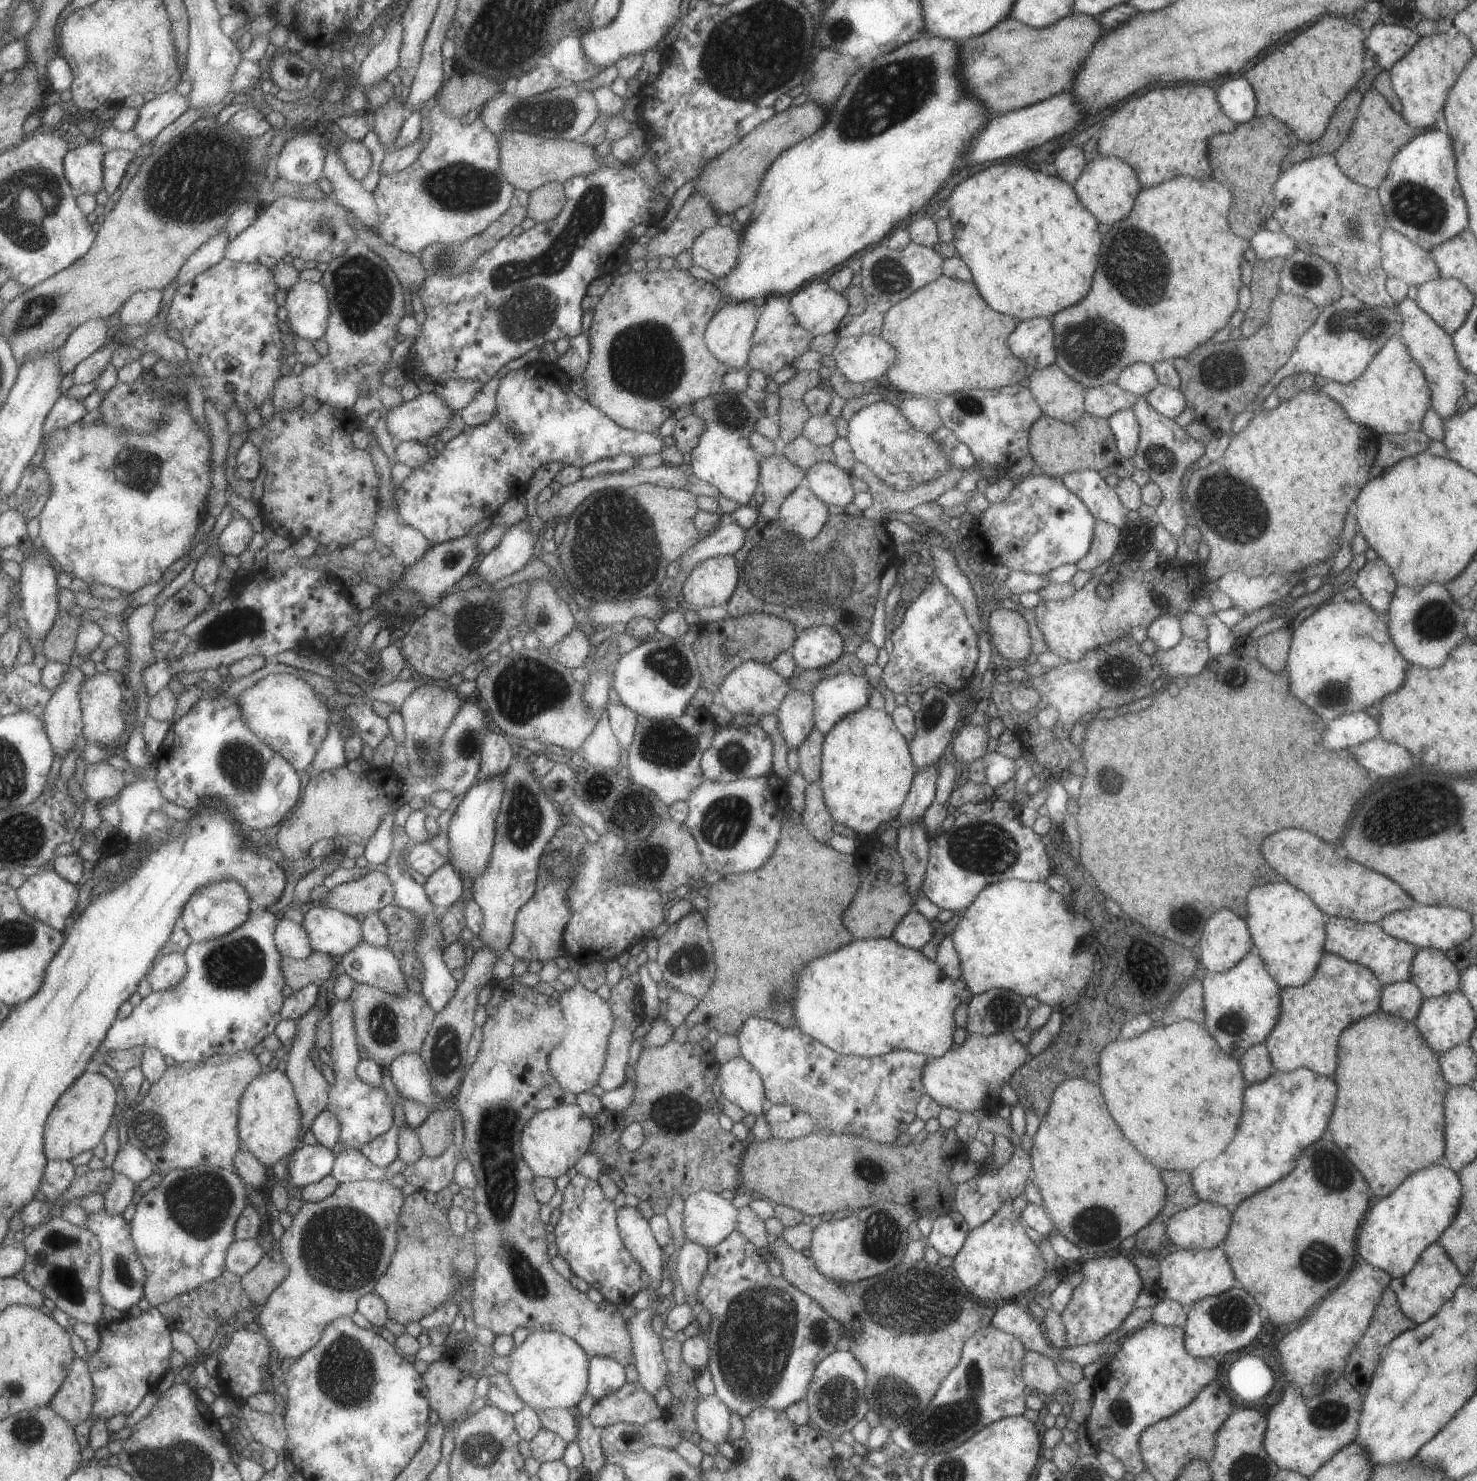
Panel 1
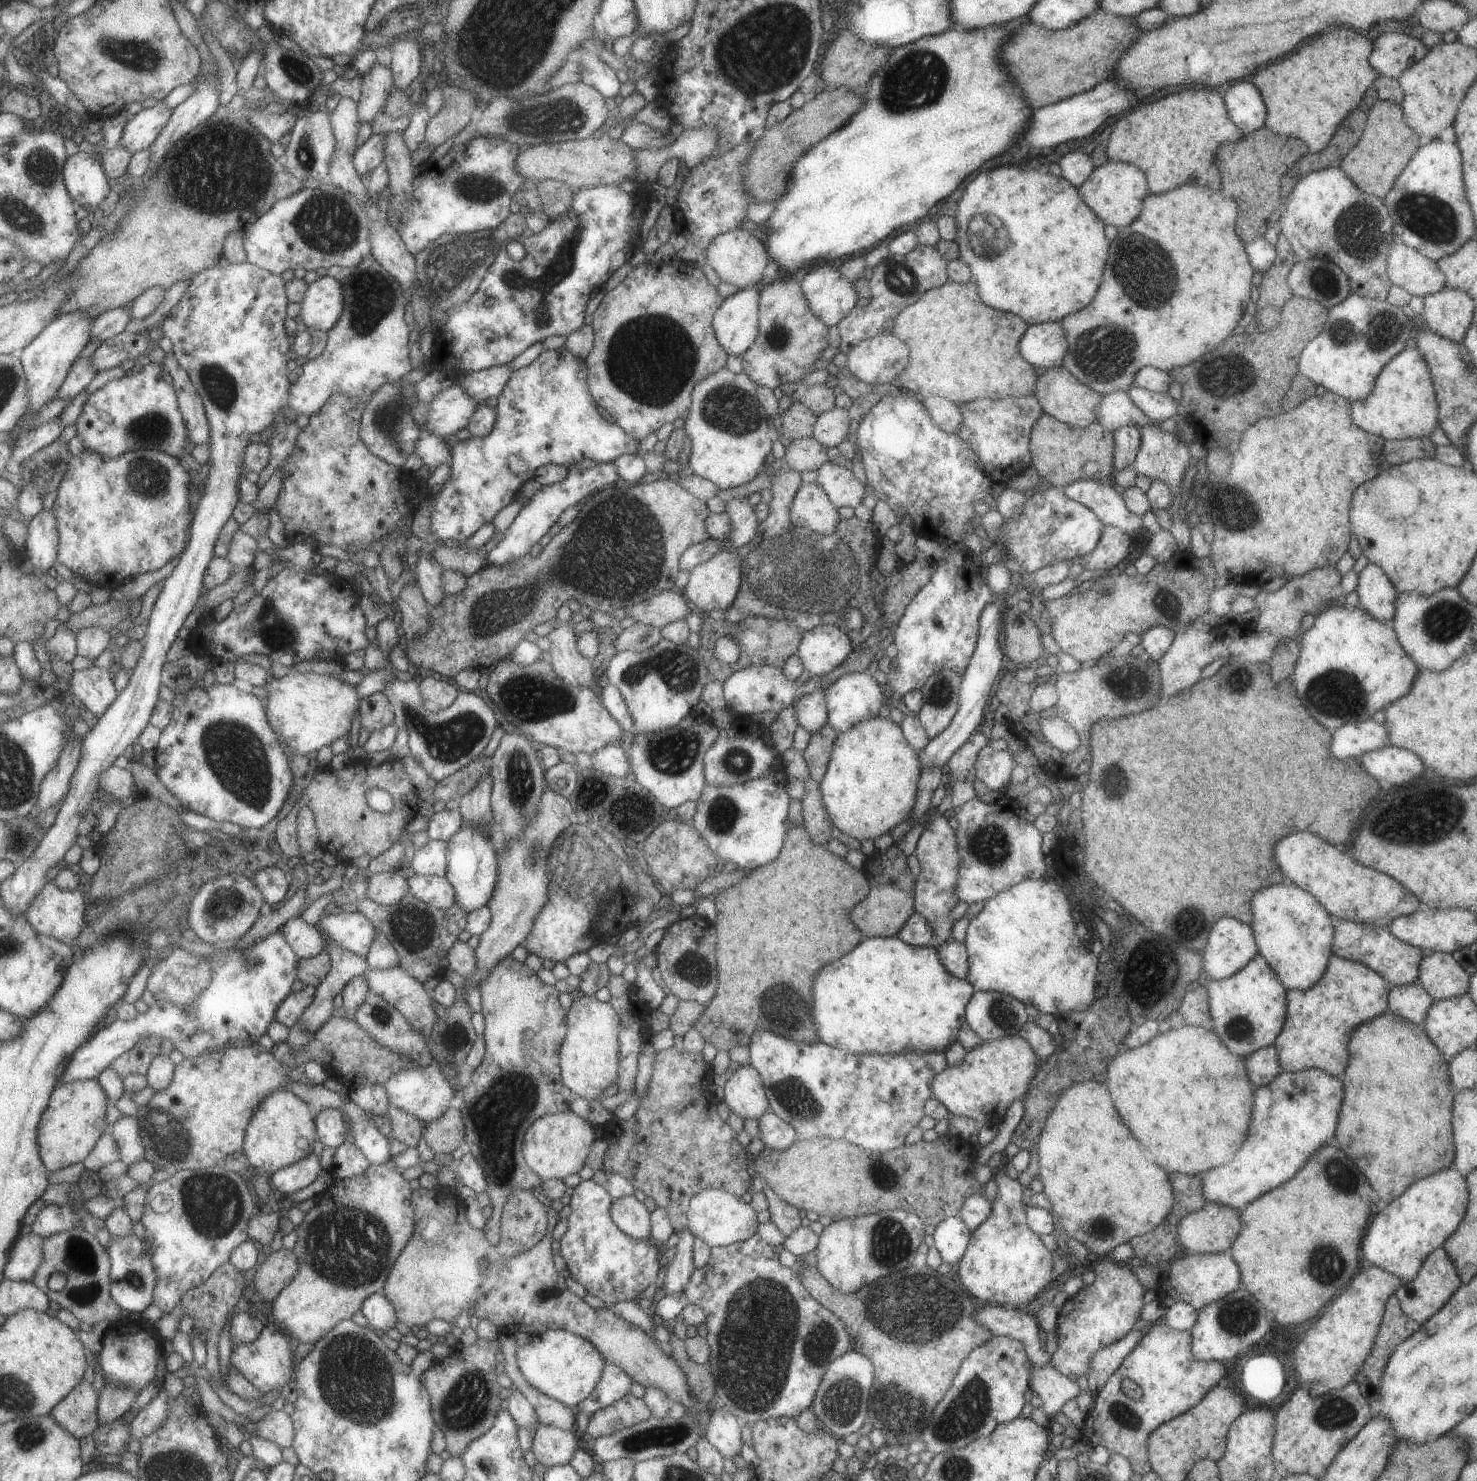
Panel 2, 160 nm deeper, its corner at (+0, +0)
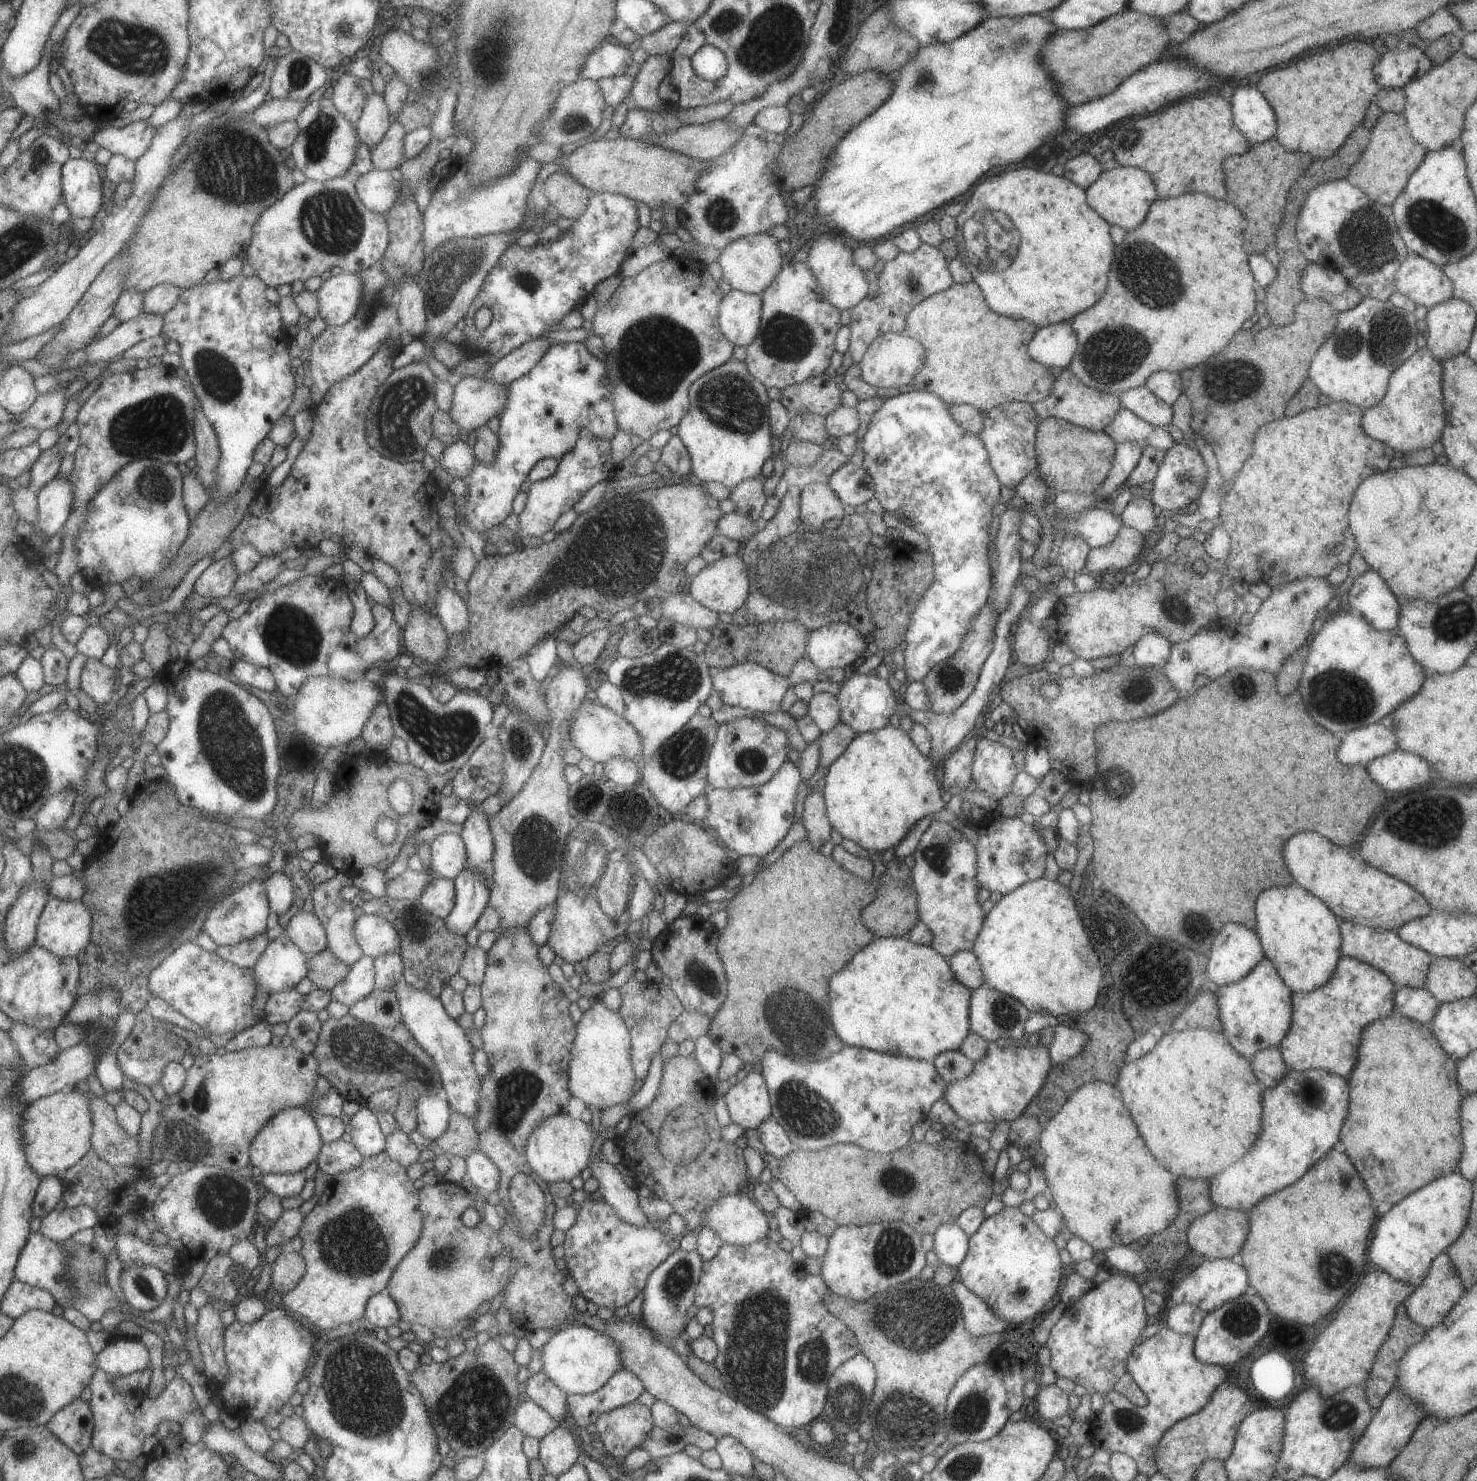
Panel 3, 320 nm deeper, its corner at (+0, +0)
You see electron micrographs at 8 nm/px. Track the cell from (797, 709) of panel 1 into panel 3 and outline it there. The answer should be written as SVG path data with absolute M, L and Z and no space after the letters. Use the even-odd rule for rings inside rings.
M814 693L807 703L807 713L821 733L829 732L840 723L840 707L835 695Z

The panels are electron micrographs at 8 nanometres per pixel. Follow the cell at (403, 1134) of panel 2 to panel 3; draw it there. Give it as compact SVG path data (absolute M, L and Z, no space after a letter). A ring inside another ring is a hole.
M348 1014L339 1020L329 1017L320 1024L320 1034L311 1054L319 1064L320 1076L329 1081L329 1085L347 1101L365 1102L375 1092L389 1088L397 1090L399 1100L392 1116L398 1129L407 1136L416 1130L415 1102L417 1102L417 1098L421 1094L429 1094L429 1096L443 1094L437 1068L431 1062L431 1058L425 1054L425 1050L421 1049L421 1046L418 1046L417 1042L413 1040L401 1021L392 1028L375 1028L375 1026L359 1022Z

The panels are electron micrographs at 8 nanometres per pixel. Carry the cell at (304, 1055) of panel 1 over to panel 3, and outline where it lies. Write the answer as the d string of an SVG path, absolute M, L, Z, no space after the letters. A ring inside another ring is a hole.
M337 871L336 874L326 882L317 884L311 890L311 900L313 902L314 916L319 920L319 923L323 926L326 935L326 949L343 964L351 966L357 962L362 956L362 952L353 938L353 922L355 922L355 914L353 914L353 907L350 902L343 900L339 891L342 887L352 885L352 877L349 874L345 874L342 871Z

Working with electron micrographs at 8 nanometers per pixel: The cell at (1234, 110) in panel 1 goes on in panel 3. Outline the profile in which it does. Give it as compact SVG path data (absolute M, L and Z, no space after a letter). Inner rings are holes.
M1237 86L1231 96L1232 121L1249 144L1264 143L1275 136L1276 118L1260 90Z

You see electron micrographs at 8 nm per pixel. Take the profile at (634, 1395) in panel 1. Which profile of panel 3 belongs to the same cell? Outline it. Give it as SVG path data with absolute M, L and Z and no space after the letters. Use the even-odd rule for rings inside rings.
M636 1401L602 1413L594 1424L599 1440L603 1444L602 1453L608 1454L616 1460L621 1460L647 1438L647 1434L652 1428L652 1418L649 1408Z

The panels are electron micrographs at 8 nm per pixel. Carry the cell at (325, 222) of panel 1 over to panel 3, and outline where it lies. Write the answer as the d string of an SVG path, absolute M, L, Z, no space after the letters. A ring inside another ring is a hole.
M342 177L327 181L306 179L259 218L254 226L252 246L249 248L246 262L263 282L267 282L272 288L279 288L282 284L291 285L297 280L305 283L307 278L320 277L323 272L333 267L357 273L373 264L380 265L387 244L386 218L383 214L367 210L358 198L353 182Z

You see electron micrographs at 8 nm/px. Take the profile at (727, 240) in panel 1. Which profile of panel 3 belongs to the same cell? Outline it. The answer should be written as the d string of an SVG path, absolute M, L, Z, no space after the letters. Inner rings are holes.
M767 233L751 234L731 240L727 246L721 248L721 254L717 258L723 281L727 282L731 289L743 293L760 294L763 292L781 270L782 258L777 241L774 236Z

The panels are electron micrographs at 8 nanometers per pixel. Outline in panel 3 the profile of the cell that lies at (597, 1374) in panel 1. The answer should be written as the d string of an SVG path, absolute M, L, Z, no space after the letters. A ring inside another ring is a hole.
M625 1369L617 1370L596 1392L567 1395L568 1414L576 1426L583 1428L594 1424L602 1413L636 1402L642 1392L643 1386L633 1374Z

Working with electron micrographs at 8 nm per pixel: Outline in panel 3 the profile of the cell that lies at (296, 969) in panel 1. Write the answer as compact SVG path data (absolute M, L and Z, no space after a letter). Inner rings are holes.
M324 949L318 954L307 957L309 981L313 988L331 991L331 988L343 979L350 966L339 962L333 954Z

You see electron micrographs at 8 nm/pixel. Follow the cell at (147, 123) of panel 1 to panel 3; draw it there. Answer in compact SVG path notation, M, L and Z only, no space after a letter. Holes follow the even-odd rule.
M137 120L120 129L115 123L110 123L105 128L99 128L92 140L113 155L127 156L139 161L151 148L151 142L157 132L158 128L147 124L147 120Z

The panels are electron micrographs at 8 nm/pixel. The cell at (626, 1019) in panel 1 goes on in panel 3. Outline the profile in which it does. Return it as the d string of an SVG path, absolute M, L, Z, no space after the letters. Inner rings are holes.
M631 977L619 988L621 1006L617 1010L618 1016L623 1020L629 1032L630 1064L633 1074L637 1080L643 1081L647 1076L653 1053L660 1050L661 1045L666 1041L667 1028L669 1024L684 1010L667 983L656 984L653 982L637 982Z

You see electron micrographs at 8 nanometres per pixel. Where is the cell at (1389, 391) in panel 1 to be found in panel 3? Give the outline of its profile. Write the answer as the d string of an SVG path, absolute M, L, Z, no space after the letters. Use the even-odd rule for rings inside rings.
M1426 348L1417 349L1390 374L1384 397L1374 407L1363 410L1361 415L1363 432L1372 439L1385 443L1385 446L1392 448L1397 455L1430 448L1434 442L1440 440L1445 422L1441 381L1441 363Z

